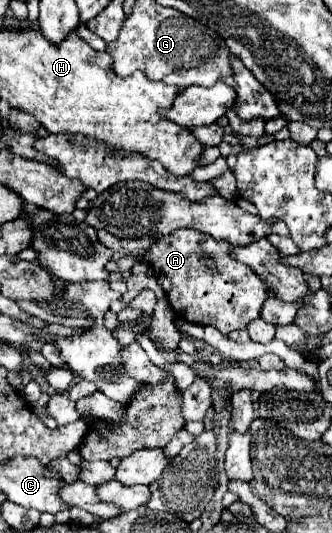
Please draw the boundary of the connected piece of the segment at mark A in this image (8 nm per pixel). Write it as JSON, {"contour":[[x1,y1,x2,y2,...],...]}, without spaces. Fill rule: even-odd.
{"contour":[[175,230,167,236,155,238,143,258,129,254,117,260,117,274,125,274,139,260,145,260,154,270,160,286,177,316,195,324,209,324,223,334,231,330,243,330,251,320,259,318,261,306,267,300,265,284,243,262,229,256,229,244,215,240,197,230]]}

